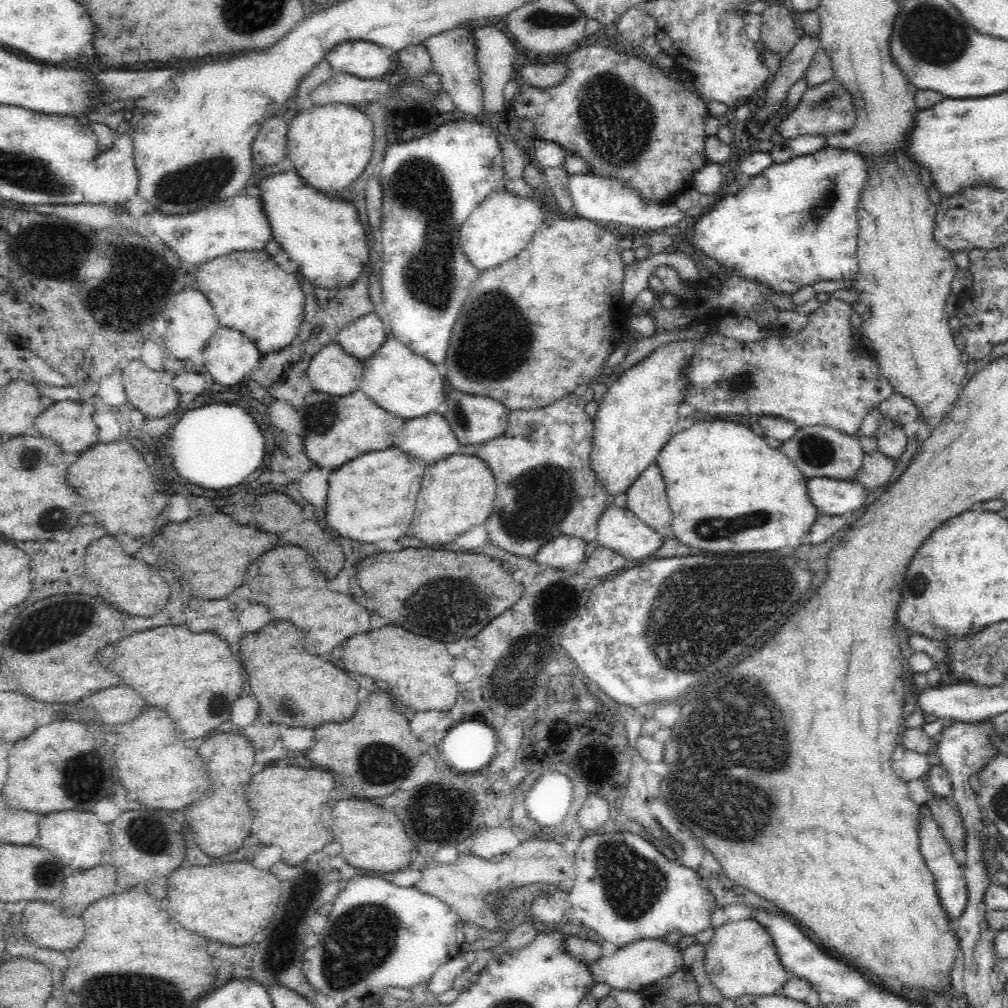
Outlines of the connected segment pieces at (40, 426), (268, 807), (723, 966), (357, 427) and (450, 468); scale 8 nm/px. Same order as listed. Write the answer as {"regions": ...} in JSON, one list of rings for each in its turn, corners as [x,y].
{"regions":[[[[78,402],[48,403],[36,417],[33,431],[54,440],[66,454],[80,454],[98,442],[99,432],[94,419],[82,414]]],[[[270,766],[260,774],[254,774],[246,788],[246,798],[252,808],[252,834],[262,844],[280,846],[286,864],[302,864],[312,852],[322,850],[330,840],[334,840],[320,818],[320,806],[330,800],[332,788],[334,778],[330,772],[304,770],[298,766]]],[[[754,918],[726,921],[726,924],[715,928],[712,940],[704,946],[706,973],[724,998],[735,1001],[738,996],[779,994],[790,977],[777,954],[774,940]]],[[[359,388],[344,396],[332,396],[312,391],[303,402],[304,452],[306,457],[320,468],[334,470],[340,464],[370,452],[382,450],[394,444],[396,430],[404,424],[402,418],[382,410],[366,393]]],[[[452,454],[444,460],[438,460],[436,464],[426,468],[426,474],[422,478],[412,520],[414,536],[428,544],[452,542],[458,534],[470,530],[472,526],[484,522],[490,516],[496,495],[494,474],[482,459]]]]}

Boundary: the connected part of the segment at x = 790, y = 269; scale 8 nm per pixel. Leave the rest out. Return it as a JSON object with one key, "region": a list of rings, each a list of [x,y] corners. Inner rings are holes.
{"region":[[[824,147],[812,154],[794,156],[789,161],[783,163],[773,162],[772,166],[763,170],[760,174],[750,177],[747,184],[742,186],[737,193],[725,195],[712,210],[704,211],[700,214],[688,244],[692,248],[700,248],[706,256],[716,260],[723,268],[731,270],[733,274],[737,274],[746,280],[755,280],[762,286],[773,290],[773,292],[778,292],[785,296],[793,295],[802,286],[812,286],[821,280],[853,280],[859,270],[857,259],[857,204],[866,181],[867,162],[859,152],[854,152],[853,150]]]}

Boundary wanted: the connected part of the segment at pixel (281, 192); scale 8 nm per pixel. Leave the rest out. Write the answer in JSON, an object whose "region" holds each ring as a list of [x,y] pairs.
{"region":[[[295,168],[276,176],[272,174],[266,180],[262,180],[258,188],[260,190],[256,190],[256,193],[262,199],[273,239],[280,244],[280,248],[288,257],[298,264],[297,270],[308,282],[320,288],[349,287],[366,270],[370,256],[368,240],[366,240],[368,231],[364,229],[358,210],[352,201],[319,192],[318,189],[308,185]]]}

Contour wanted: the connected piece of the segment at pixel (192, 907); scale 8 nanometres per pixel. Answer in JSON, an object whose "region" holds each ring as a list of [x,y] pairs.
{"region":[[[244,860],[214,866],[178,867],[168,876],[166,910],[174,912],[174,918],[188,930],[222,944],[244,946],[252,942],[254,932],[260,932],[270,924],[274,908],[278,906],[278,896],[278,878]]]}

